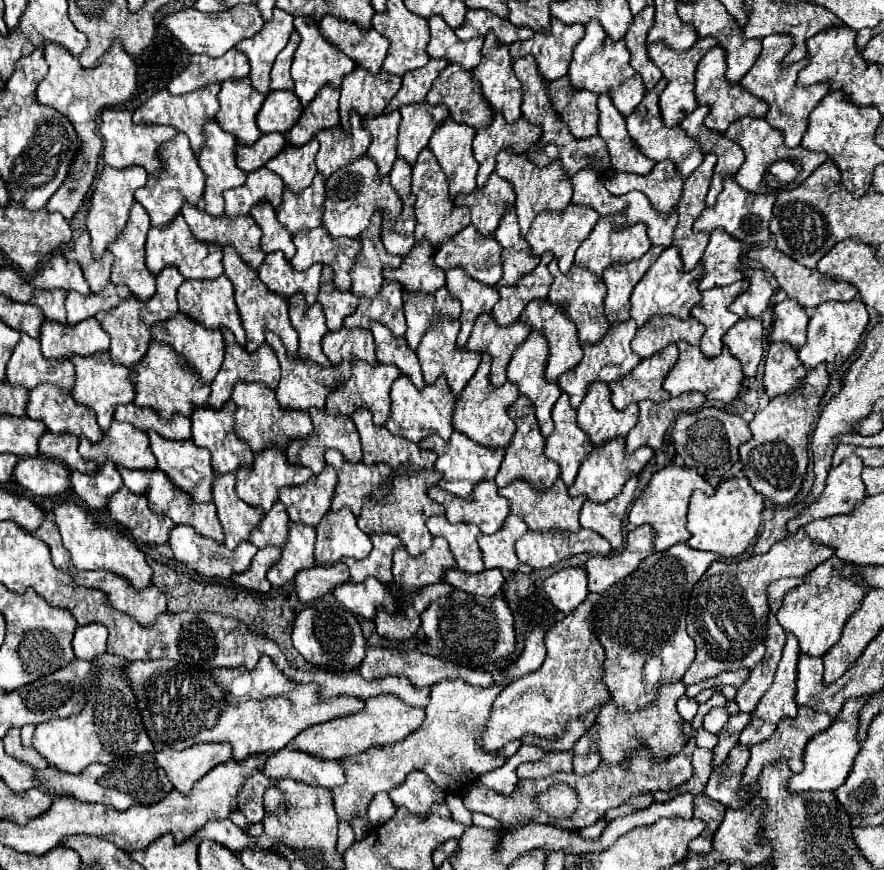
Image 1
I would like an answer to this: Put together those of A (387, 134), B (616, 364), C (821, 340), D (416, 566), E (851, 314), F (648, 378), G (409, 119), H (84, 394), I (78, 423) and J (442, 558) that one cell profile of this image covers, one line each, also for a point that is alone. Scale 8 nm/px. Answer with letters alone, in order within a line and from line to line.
A
B
C E
D J
F
G
H
I

